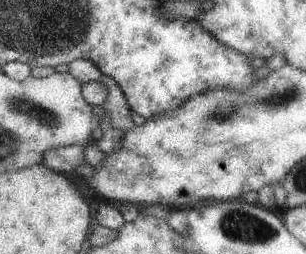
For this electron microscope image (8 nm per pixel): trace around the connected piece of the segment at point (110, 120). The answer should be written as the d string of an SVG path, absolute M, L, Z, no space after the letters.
M103 75L102 78L99 78L99 81L105 85L108 93L101 105L104 125L122 132L127 131L134 124L131 121L131 116L129 116L130 107L125 101L120 87L109 76Z

